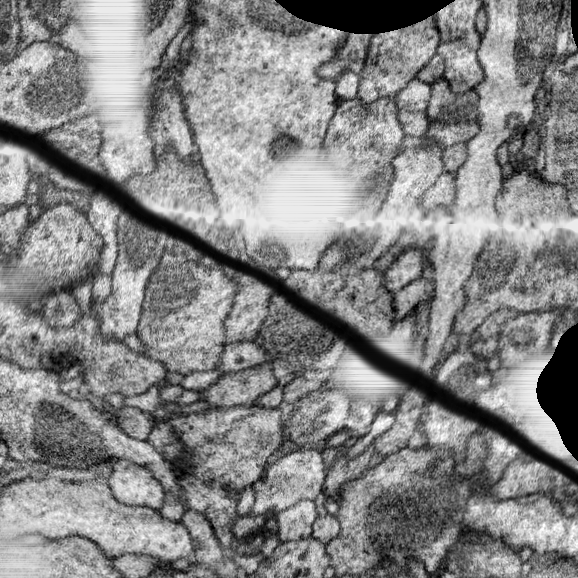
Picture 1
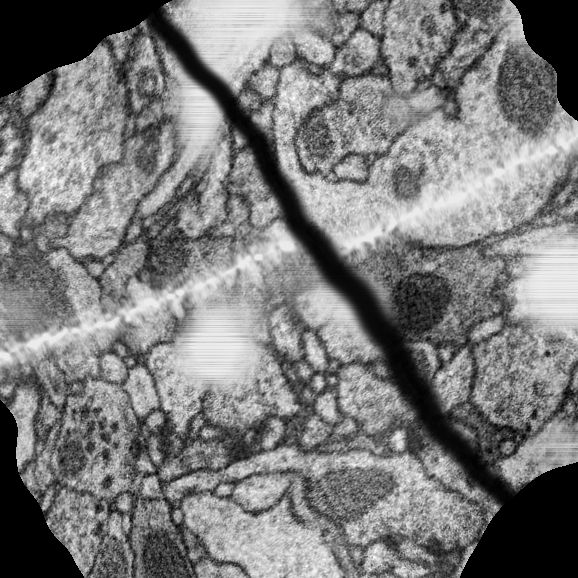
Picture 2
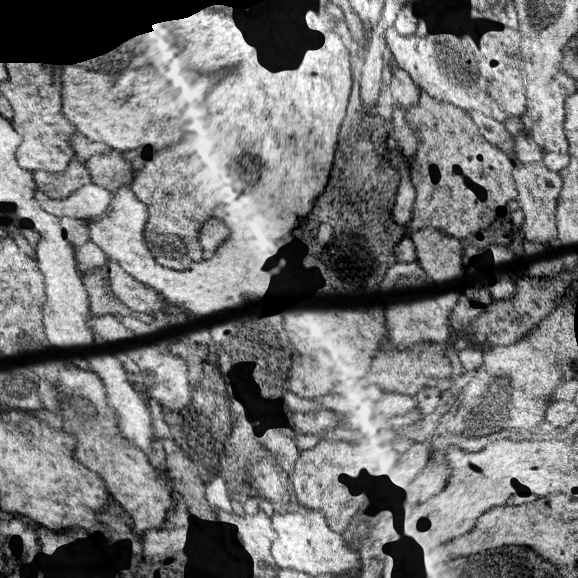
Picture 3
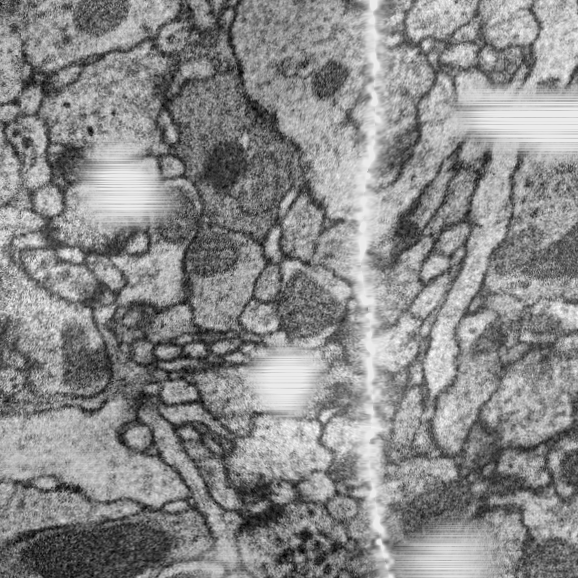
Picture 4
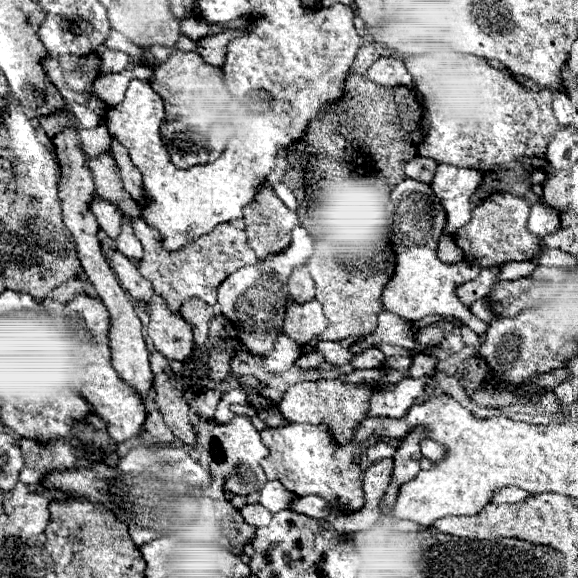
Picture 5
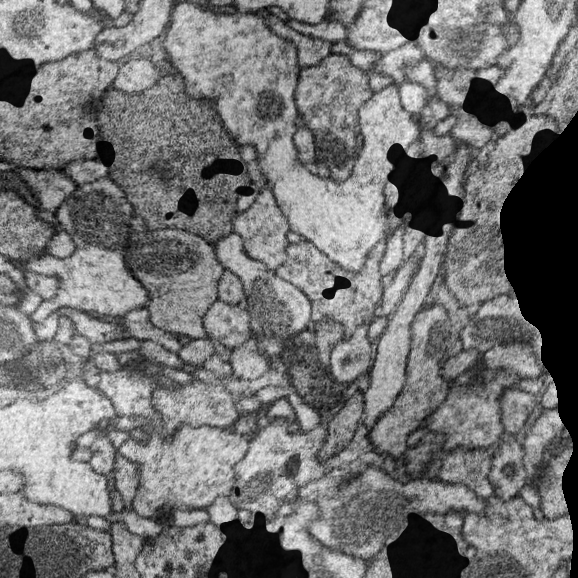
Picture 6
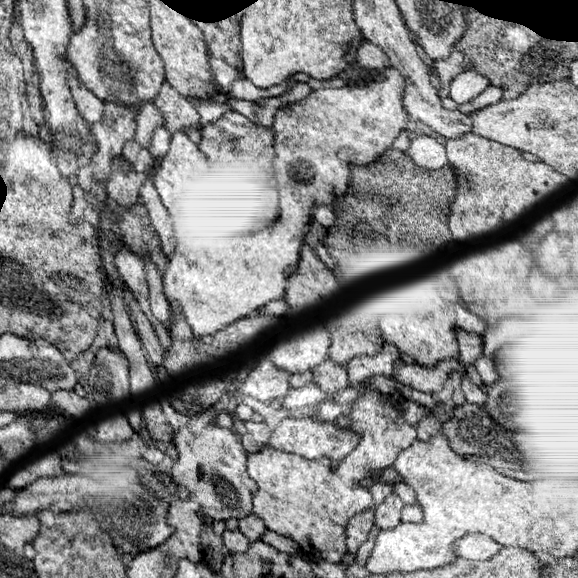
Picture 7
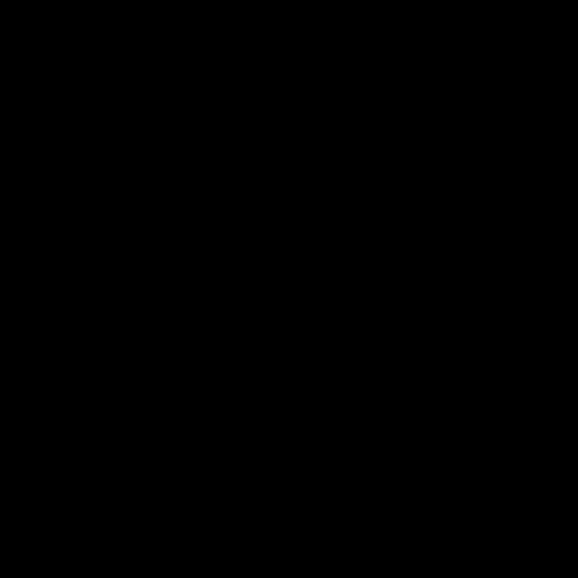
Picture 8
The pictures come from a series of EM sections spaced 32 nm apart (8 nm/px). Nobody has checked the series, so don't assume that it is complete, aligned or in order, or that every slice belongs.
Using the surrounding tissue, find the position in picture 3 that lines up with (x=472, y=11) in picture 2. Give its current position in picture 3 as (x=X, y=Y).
(x=143, y=48)

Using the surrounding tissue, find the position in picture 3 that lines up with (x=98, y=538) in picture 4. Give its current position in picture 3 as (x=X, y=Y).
(x=466, y=572)

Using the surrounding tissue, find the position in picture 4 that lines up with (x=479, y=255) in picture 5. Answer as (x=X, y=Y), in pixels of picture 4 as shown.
(x=109, y=243)

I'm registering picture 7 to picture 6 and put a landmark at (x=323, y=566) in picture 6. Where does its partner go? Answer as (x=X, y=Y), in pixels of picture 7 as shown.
(x=163, y=567)

